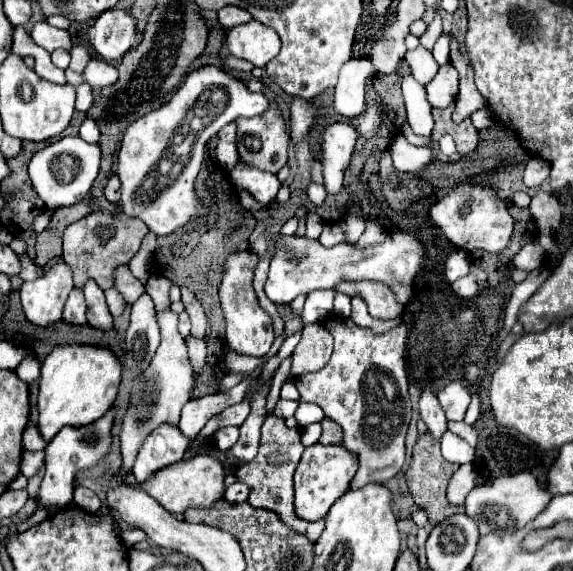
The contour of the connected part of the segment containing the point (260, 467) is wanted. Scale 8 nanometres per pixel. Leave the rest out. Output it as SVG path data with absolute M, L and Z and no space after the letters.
M268 414L264 424L262 424L262 438L260 438L260 452L256 454L256 458L248 464L244 464L238 470L238 482L250 486L250 496L248 502L256 508L266 508L276 512L278 516L282 516L282 520L286 524L290 524L290 528L294 528L296 532L308 536L312 542L316 542L324 530L324 518L318 522L308 522L298 518L298 514L294 512L294 486L292 486L292 478L294 478L294 470L300 462L300 456L304 452L304 444L300 440L300 430L298 428L288 428L286 422L274 414Z

